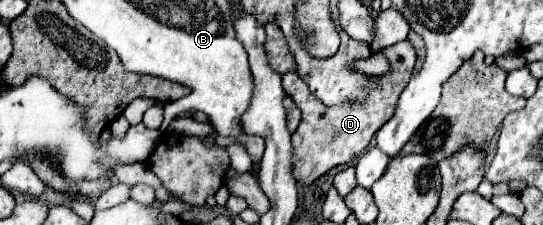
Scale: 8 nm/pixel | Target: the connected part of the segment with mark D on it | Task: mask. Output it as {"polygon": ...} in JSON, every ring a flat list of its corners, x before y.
{"polygon":[[400,41,392,47,386,47,384,57,390,63,390,73,376,77,376,83,368,89,368,95,362,101,344,101,340,105,326,107,311,93,307,84,300,88,300,77,295,72,288,72,282,76,285,92,292,97,296,107,302,111,302,121,292,133,292,173,296,183,308,187,312,181,322,177,336,165,348,163,352,157,358,157,376,135,376,131,394,115,396,103,404,87,408,85,414,65,416,65,416,49,410,41]]}

